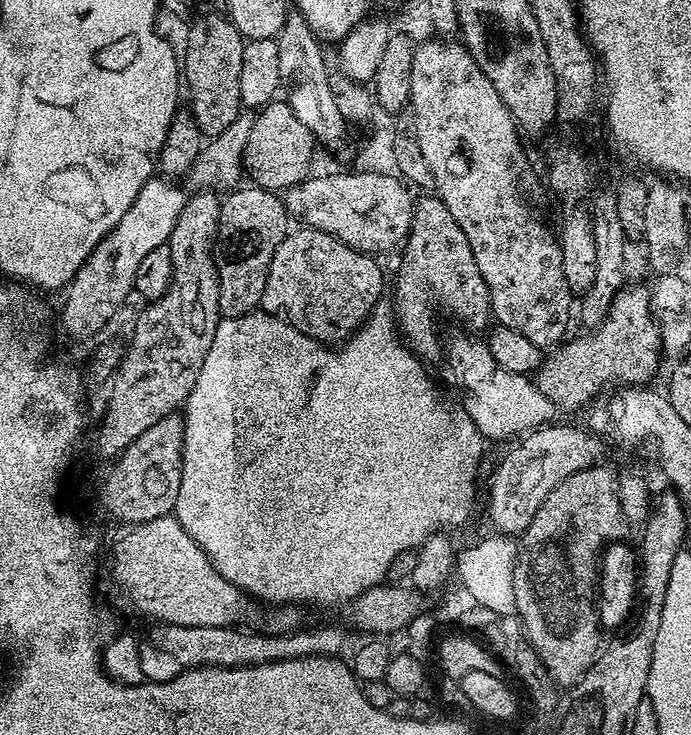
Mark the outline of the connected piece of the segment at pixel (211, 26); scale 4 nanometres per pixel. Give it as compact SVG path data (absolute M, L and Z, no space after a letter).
M212 10L212 20L200 20L196 28L192 28L192 40L188 43L188 85L186 86L186 100L190 105L192 117L205 137L214 138L222 134L230 126L230 122L242 115L238 78L242 74L242 50L246 41L239 30L233 26L227 15Z

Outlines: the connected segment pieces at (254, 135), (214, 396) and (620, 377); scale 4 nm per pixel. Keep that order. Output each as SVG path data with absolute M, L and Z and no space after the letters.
M286 102L265 104L255 113L250 130L248 150L244 154L243 171L252 175L251 183L258 188L269 190L287 190L299 184L309 175L308 163L312 160L312 151L318 145L310 130L298 122L294 110Z
M381 302L381 303L379 303L379 304L377 304L377 305L376 305L376 307L375 307L375 308L373 308L373 310L372 310L372 312L371 312L371 313L370 313L370 315L369 315L369 316L368 316L368 318L367 318L367 320L365 320L365 321L364 321L364 323L363 323L363 324L361 324L361 325L360 325L360 327L359 327L359 328L357 328L357 329L356 329L356 331L355 331L355 332L353 332L353 333L352 333L352 335L351 335L351 336L349 336L349 337L348 337L348 339L347 339L347 340L345 340L345 341L343 341L343 343L341 343L341 344L340 344L340 345L339 345L339 346L336 346L336 347L332 347L332 346L329 346L329 345L327 345L327 344L321 344L321 343L320 343L320 341L318 341L318 340L315 340L315 339L314 339L314 338L310 338L310 337L309 337L309 336L307 336L307 335L306 335L306 334L302 334L302 333L301 333L301 332L300 332L300 331L298 331L298 329L296 329L296 328L295 328L295 327L294 327L294 326L290 326L290 325L289 325L289 324L287 324L287 323L286 323L286 321L285 321L285 320L279 320L279 319L278 319L278 318L277 318L277 317L276 317L276 316L270 316L270 315L268 315L268 313L267 313L267 312L265 312L265 311L263 311L263 310L257 310L257 311L255 311L255 312L249 312L249 313L248 313L248 315L247 315L247 316L229 316L229 317L227 317L227 318L224 318L224 319L221 319L221 322L220 322L220 325L219 325L219 326L218 326L218 327L216 327L216 329L215 329L215 330L214 330L214 342L210 342L210 351L208 351L208 352L207 352L207 354L206 354L206 362L202 362L202 370L198 370L198 382L194 382L194 390L190 390L190 394L189 394L189 395L188 395L188 403L187 403L187 404L185 404L185 405L184 405L184 407L183 407L183 409L182 409L182 415L183 415L183 418L184 418L184 461L183 461L183 462L182 462L182 486L178 486L178 502L177 502L177 503L176 503L176 510L175 510L175 513L174 513L174 515L175 515L175 517L176 517L176 520L177 520L177 521L178 521L178 522L182 522L182 526L183 526L183 527L184 527L184 528L185 528L185 529L186 529L186 530L187 530L187 532L188 532L188 533L190 533L190 535L191 535L191 536L192 536L192 537L194 537L194 538L195 538L195 539L196 539L196 541L197 541L197 542L198 542L198 546L202 546L202 547L203 547L203 548L204 548L204 549L205 549L205 550L206 550L206 554L207 554L207 555L208 555L208 557L209 557L209 558L211 558L211 559L212 559L212 563L213 563L213 564L215 564L215 566L216 566L216 568L217 568L217 569L218 569L218 571L220 571L220 573L221 573L221 574L222 574L222 576L223 576L223 577L224 577L224 578L226 578L226 579L227 579L227 580L229 580L229 582L231 582L231 583L232 583L232 584L233 584L233 585L234 585L234 586L238 586L238 587L239 587L239 588L241 588L241 589L242 589L242 591L244 591L244 592L246 592L246 593L248 593L248 595L249 595L249 597L252 597L252 598L255 598L255 599L257 599L257 600L259 600L259 601L261 601L261 602L267 602L267 603L268 603L268 604L269 604L269 605L272 605L272 606L275 606L275 605L278 605L278 604L294 604L294 605L297 605L297 606L309 606L309 605L308 605L308 604L341 604L341 606L347 606L347 605L349 605L349 604L351 604L351 603L352 603L352 601L354 601L354 600L357 600L357 599L358 599L358 598L359 598L359 596L360 596L360 595L361 595L361 594L362 594L362 593L363 593L363 592L365 592L365 590L366 590L366 589L367 589L367 588L373 588L373 587L374 587L374 586L378 586L378 585L379 585L379 584L383 584L383 583L385 583L385 580L386 580L386 577L387 577L387 575L388 575L388 567L389 567L389 566L390 566L390 562L394 562L394 558L398 558L398 554L402 554L402 553L403 553L403 552L410 552L410 551L413 551L413 550L416 550L416 549L419 549L419 547L420 547L420 545L421 545L421 544L424 544L424 543L425 543L425 542L426 542L426 541L427 541L427 540L428 540L428 539L429 539L429 538L430 538L430 537L431 537L431 536L435 536L435 535L437 535L437 534L440 534L440 533L443 533L443 532L444 532L444 531L445 531L445 530L452 530L452 529L448 529L448 528L456 528L456 527L458 527L458 526L459 526L459 524L464 524L464 523L466 523L466 522L467 522L467 520L468 520L468 519L470 519L470 518L471 518L471 516L472 516L472 507L474 507L474 506L475 506L475 504L476 504L476 475L478 475L478 474L479 474L479 472L480 472L480 459L482 459L482 458L483 458L483 456L484 456L484 444L485 444L485 445L486 445L486 438L485 438L485 437L484 437L484 435L483 435L483 434L482 434L482 433L481 433L481 432L480 432L480 431L479 431L479 430L478 430L478 426L474 426L474 422L473 422L473 421L472 421L472 419L471 419L471 418L470 418L470 414L466 414L466 413L465 413L465 412L464 412L464 409L463 409L463 407L460 407L460 406L457 406L457 405L456 405L456 408L455 408L455 406L454 406L454 405L452 405L452 404L447 404L447 402L446 402L446 401L444 401L444 396L443 396L443 394L442 394L442 393L440 393L440 388L439 388L439 386L438 386L438 385L436 385L436 384L435 384L435 382L434 382L434 381L432 381L432 376L431 376L431 374L430 374L430 373L428 373L428 372L427 372L427 370L426 370L426 369L424 369L424 368L427 368L427 367L426 367L426 364L425 364L425 361L423 361L423 360L421 360L421 359L420 359L420 357L419 357L419 356L417 356L417 355L416 355L416 353L415 353L415 352L413 352L413 351L412 351L412 349L411 349L411 348L409 348L409 347L408 347L408 345L407 345L407 344L405 344L405 343L404 343L404 341L403 341L403 339L401 339L401 337L400 337L400 336L399 336L399 335L398 335L398 325L397 325L397 323L396 323L396 318L395 318L395 315L394 315L394 308L393 308L393 305L392 305L392 304L391 304L391 303L388 303L388 304L387 304L387 302Z
M632 282L621 288L612 299L603 320L589 332L592 332L589 336L576 336L572 341L569 339L553 347L545 355L549 356L545 360L543 357L535 369L537 390L552 399L557 409L583 409L605 390L617 386L647 385L651 381L648 379L660 368L660 330L653 315L653 301L647 287L644 289L642 285Z

